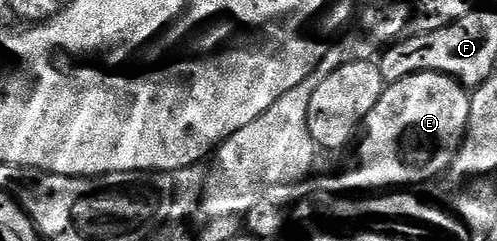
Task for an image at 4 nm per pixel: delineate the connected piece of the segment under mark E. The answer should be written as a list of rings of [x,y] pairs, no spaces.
[[[422,71],[401,81],[384,86],[383,96],[373,105],[367,122],[358,136],[359,164],[351,167],[339,183],[347,193],[371,193],[376,189],[415,189],[418,183],[427,183],[446,172],[459,151],[469,121],[471,96],[468,88],[449,75],[436,71]]]

